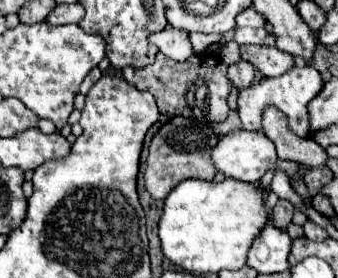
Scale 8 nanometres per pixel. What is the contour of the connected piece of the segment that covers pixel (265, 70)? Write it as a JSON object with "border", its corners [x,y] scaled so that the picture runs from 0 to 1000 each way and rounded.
{"border":[[[713,165],[707,173],[713,209],[731,216],[737,230],[749,230],[778,273],[808,281],[808,273],[831,273],[849,252],[861,252],[873,237],[873,216],[861,194],[820,180],[814,165],[790,173],[790,165]]]}

